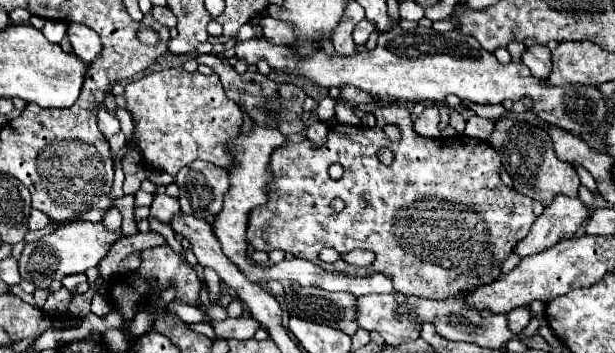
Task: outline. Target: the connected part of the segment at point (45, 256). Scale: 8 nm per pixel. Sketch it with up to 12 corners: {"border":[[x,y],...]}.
{"border":[[71,222],[25,246],[21,278],[37,288],[97,266],[121,228]]}

